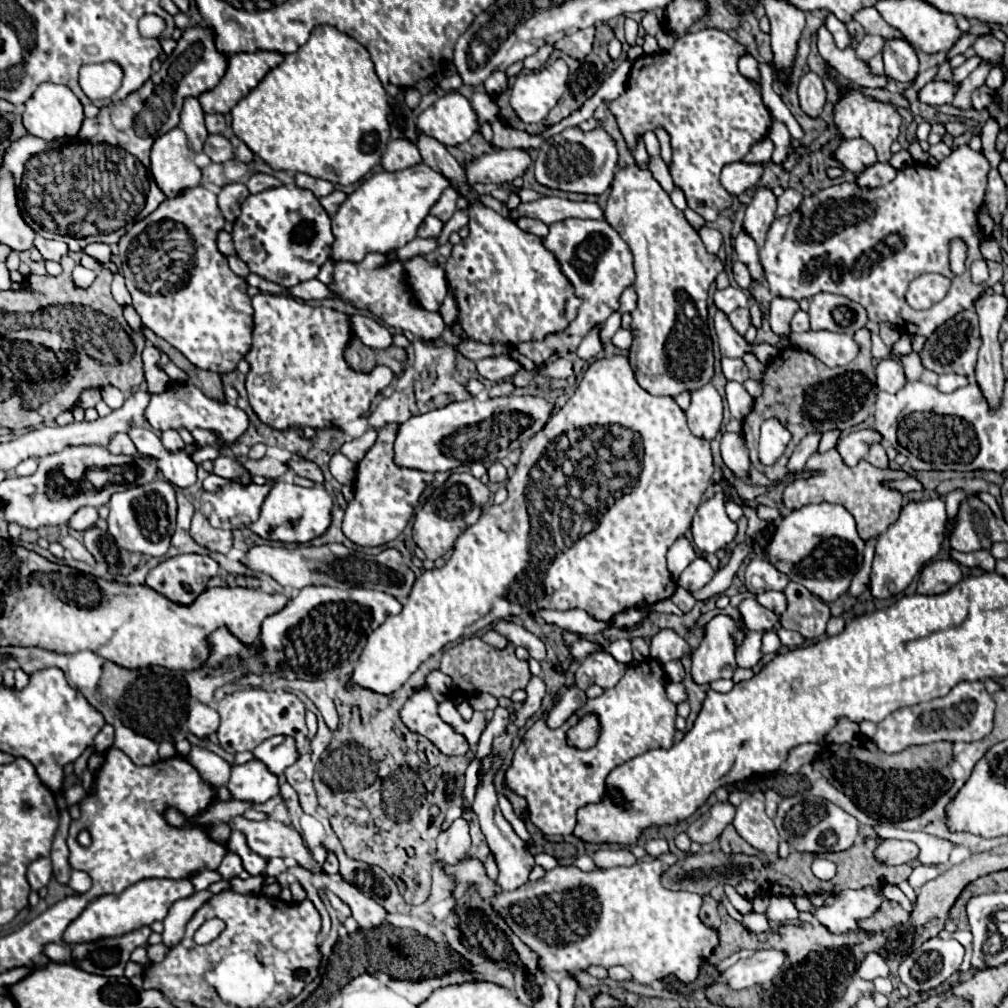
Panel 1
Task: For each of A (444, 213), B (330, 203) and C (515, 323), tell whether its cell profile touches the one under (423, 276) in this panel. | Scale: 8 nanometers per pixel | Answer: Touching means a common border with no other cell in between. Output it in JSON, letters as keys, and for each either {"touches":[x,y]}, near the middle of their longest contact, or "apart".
{"A":"apart","B":"apart","C":{"touches":[445,280]}}

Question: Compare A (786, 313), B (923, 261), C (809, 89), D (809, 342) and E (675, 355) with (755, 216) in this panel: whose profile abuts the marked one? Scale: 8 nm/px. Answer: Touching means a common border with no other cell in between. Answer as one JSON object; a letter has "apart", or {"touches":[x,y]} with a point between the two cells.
{"A":"apart","B":{"touches":[767,232]},"C":"apart","D":"apart","E":"apart"}

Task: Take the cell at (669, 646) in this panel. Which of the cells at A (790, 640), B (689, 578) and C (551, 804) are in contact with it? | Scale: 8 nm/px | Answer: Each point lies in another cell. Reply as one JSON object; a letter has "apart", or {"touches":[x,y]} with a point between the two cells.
{"A":"apart","B":"apart","C":{"touches":[657,660]}}

